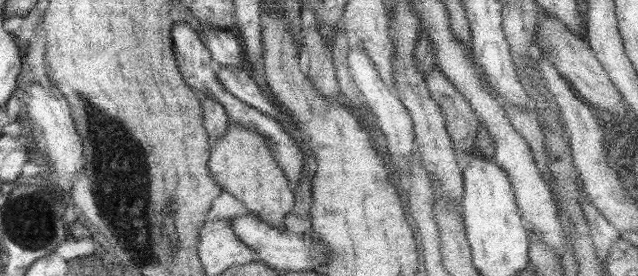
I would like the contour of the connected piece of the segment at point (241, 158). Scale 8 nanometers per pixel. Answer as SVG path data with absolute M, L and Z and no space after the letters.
M197 94L203 114L203 127L209 138L212 151L207 158L207 167L212 178L222 191L228 192L246 207L256 219L280 231L285 230L282 219L290 212L294 197L292 186L272 160L264 139L257 133L248 132L241 126L229 122L227 114L213 98Z

